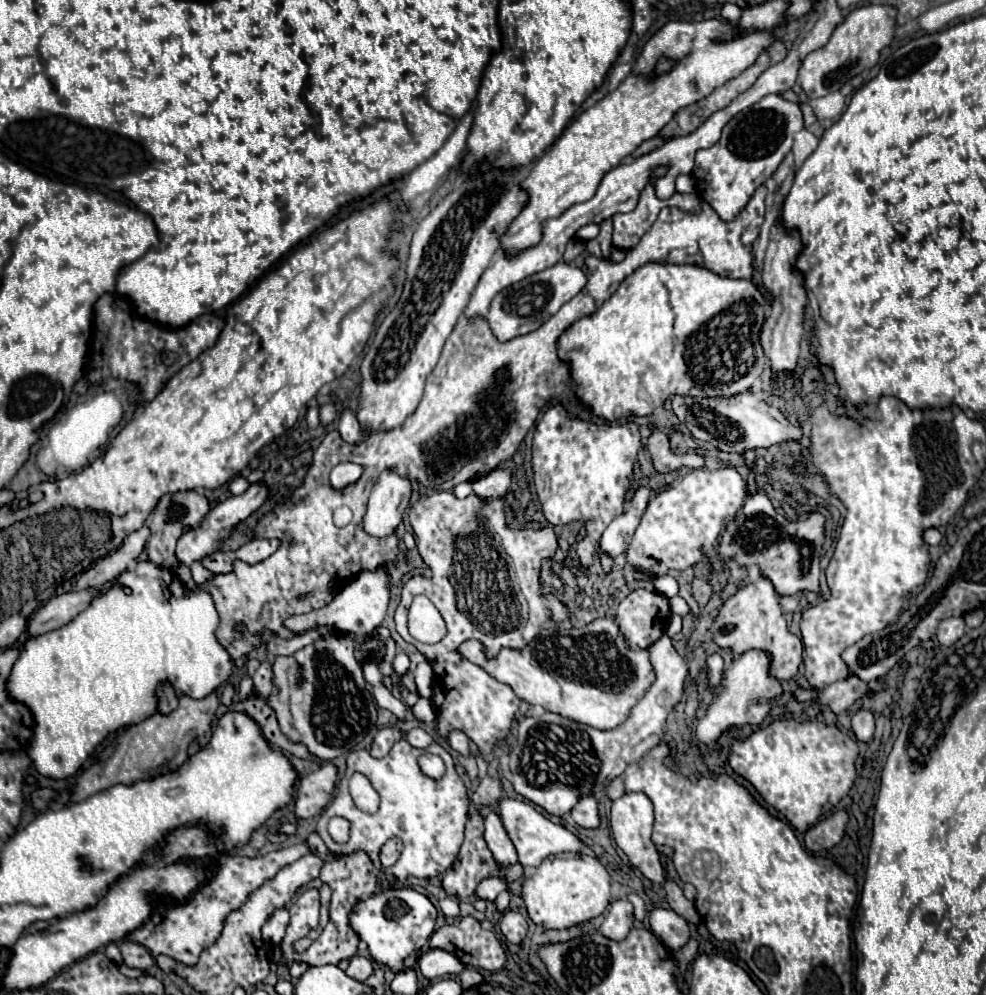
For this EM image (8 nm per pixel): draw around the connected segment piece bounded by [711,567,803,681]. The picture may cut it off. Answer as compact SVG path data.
M751 567L747 585L739 587L739 591L719 609L719 615L711 627L713 641L723 649L733 649L737 655L749 649L769 651L773 657L771 673L781 681L789 681L797 675L799 665L803 663L803 641L789 631L783 615L785 613L773 583L763 575L759 567Z

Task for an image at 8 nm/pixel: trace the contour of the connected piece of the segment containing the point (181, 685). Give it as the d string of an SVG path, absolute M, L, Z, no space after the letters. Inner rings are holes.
M137 561L135 569L127 569L123 571L109 587L105 587L97 597L93 597L91 605L79 613L71 623L67 623L65 627L53 631L53 633L45 633L41 637L35 637L35 639L29 639L7 679L7 691L9 691L9 697L27 705L33 713L33 719L35 719L35 733L31 737L31 745L27 749L27 755L31 757L33 761L33 767L37 769L39 775L43 777L49 777L49 779L67 779L71 775L75 775L83 763L93 755L93 751L97 749L99 743L105 741L105 737L109 733L115 733L117 729L123 729L123 727L129 727L129 725L137 725L145 719L149 719L153 713L157 713L157 705L159 705L159 697L157 697L157 687L163 685L163 683L171 683L171 687L175 689L177 697L191 697L191 699L205 699L209 697L211 693L215 693L223 683L227 683L227 679L233 675L233 669L235 669L235 661L233 657L227 653L227 649L219 643L217 639L217 627L219 627L219 613L215 609L215 603L213 603L213 597L203 591L203 589L195 589L195 591L189 591L185 587L183 581L177 579L175 583L175 575L171 571L163 571L161 565L153 563L153 561ZM123 587L129 587L131 593L125 593Z

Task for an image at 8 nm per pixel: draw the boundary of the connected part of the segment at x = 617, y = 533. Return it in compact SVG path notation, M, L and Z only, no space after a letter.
M645 485L637 487L631 497L629 509L623 515L619 515L617 519L613 519L609 523L609 527L603 531L601 549L607 551L611 557L625 553L625 549L629 547L629 541L631 541L637 525L641 523L641 517L645 515L649 495L651 495L649 487L645 487Z

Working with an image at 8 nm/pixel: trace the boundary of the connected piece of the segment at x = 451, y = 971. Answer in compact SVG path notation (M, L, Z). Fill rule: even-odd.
M429 949L419 959L419 967L427 979L437 979L443 975L459 975L465 965L461 965L461 961L457 957L453 957L451 953L443 951L443 949Z

